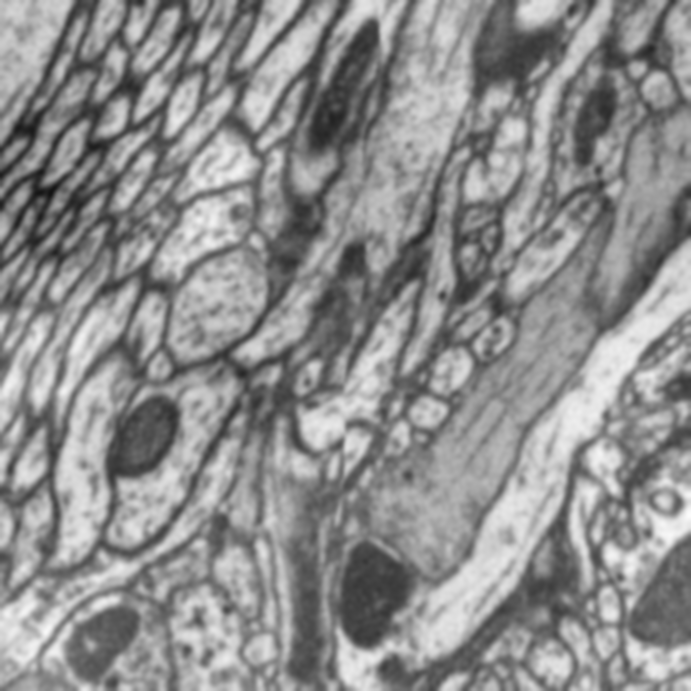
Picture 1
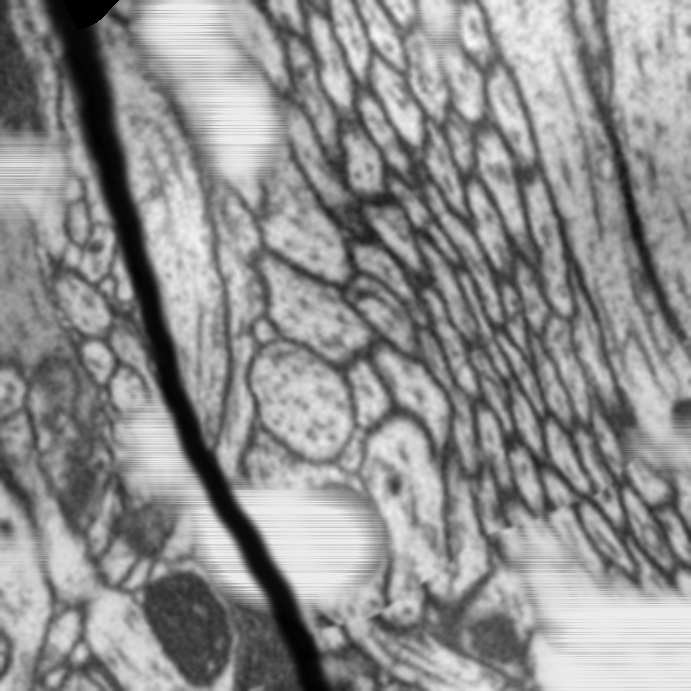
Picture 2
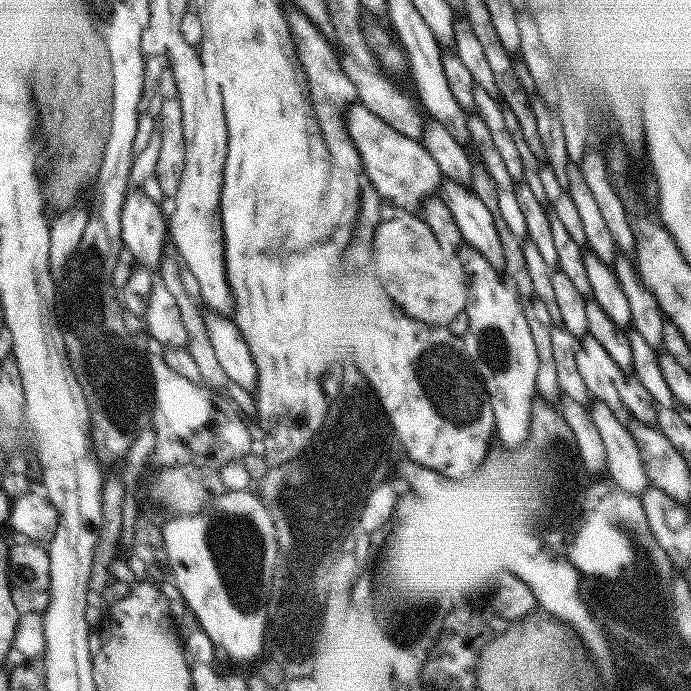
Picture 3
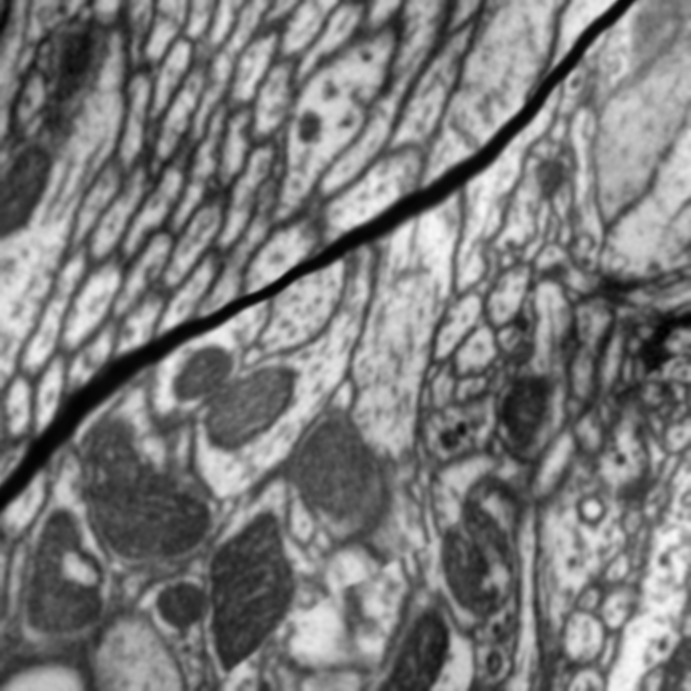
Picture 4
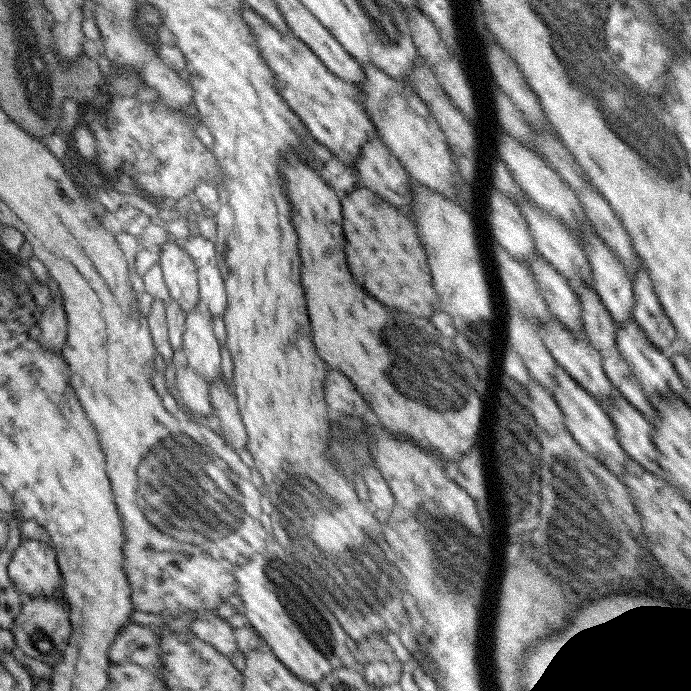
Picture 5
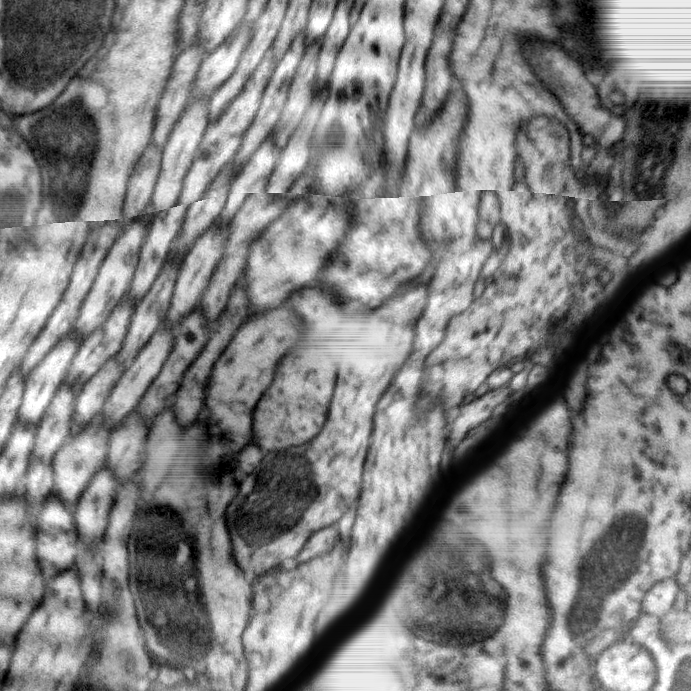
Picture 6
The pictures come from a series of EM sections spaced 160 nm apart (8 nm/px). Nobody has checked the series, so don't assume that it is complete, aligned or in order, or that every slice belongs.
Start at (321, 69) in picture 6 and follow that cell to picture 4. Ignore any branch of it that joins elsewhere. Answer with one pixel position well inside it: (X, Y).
(274, 95)

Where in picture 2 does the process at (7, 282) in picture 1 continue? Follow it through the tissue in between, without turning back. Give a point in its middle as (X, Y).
(523, 371)

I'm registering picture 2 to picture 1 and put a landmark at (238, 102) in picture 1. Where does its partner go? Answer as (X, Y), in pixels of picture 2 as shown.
(310, 190)

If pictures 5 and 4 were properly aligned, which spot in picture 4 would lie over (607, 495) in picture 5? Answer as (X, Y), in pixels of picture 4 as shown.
(34, 529)

